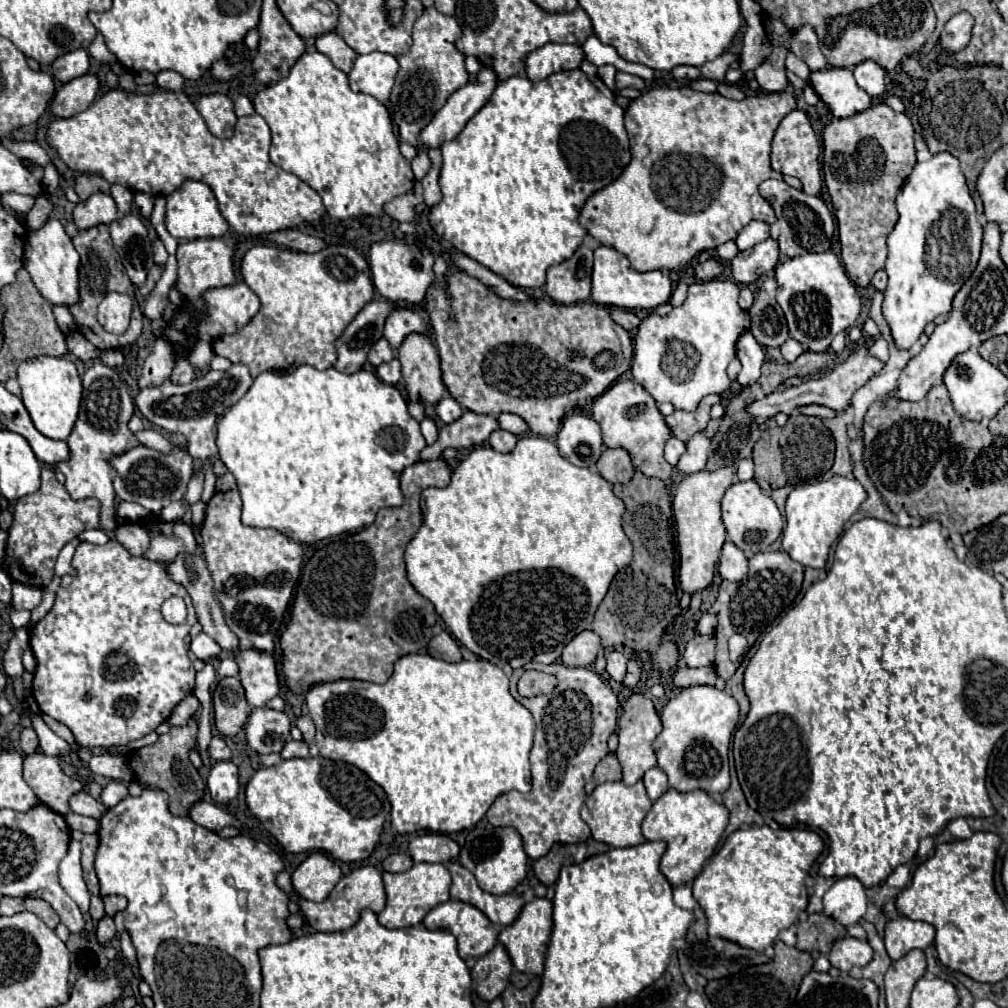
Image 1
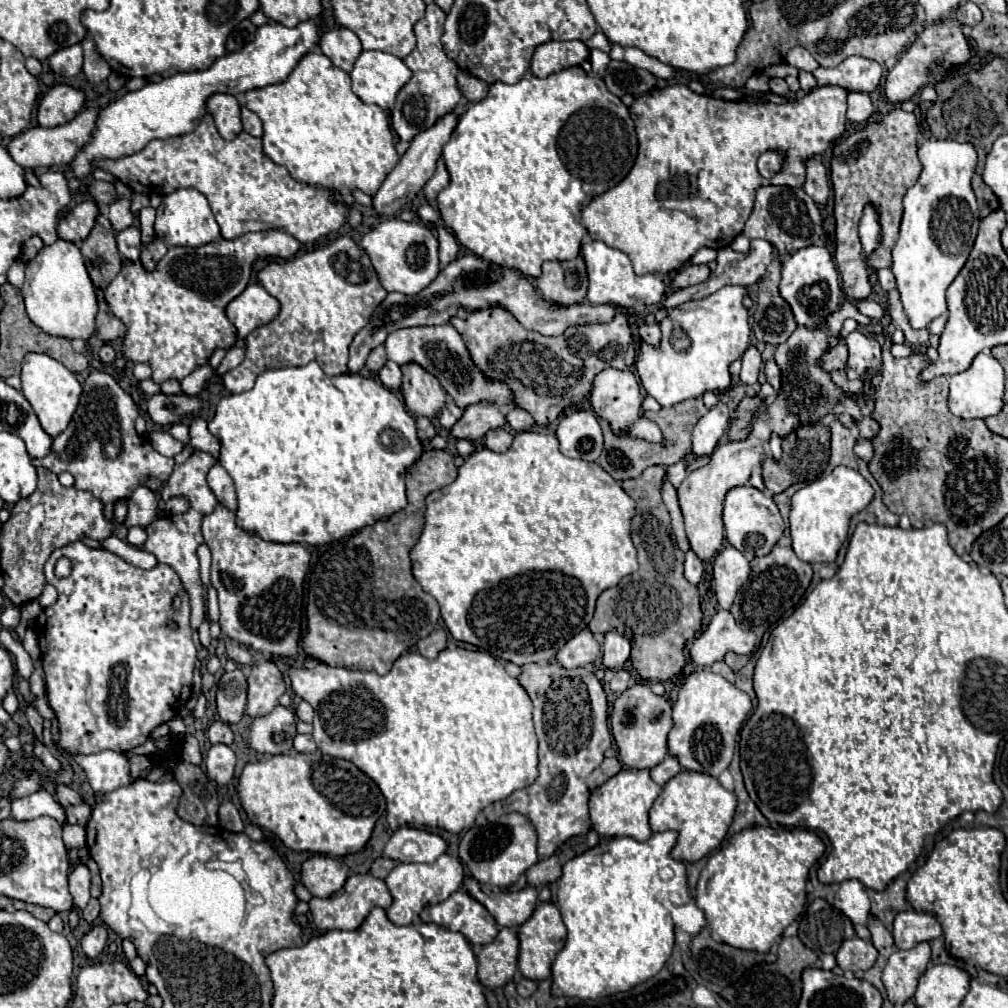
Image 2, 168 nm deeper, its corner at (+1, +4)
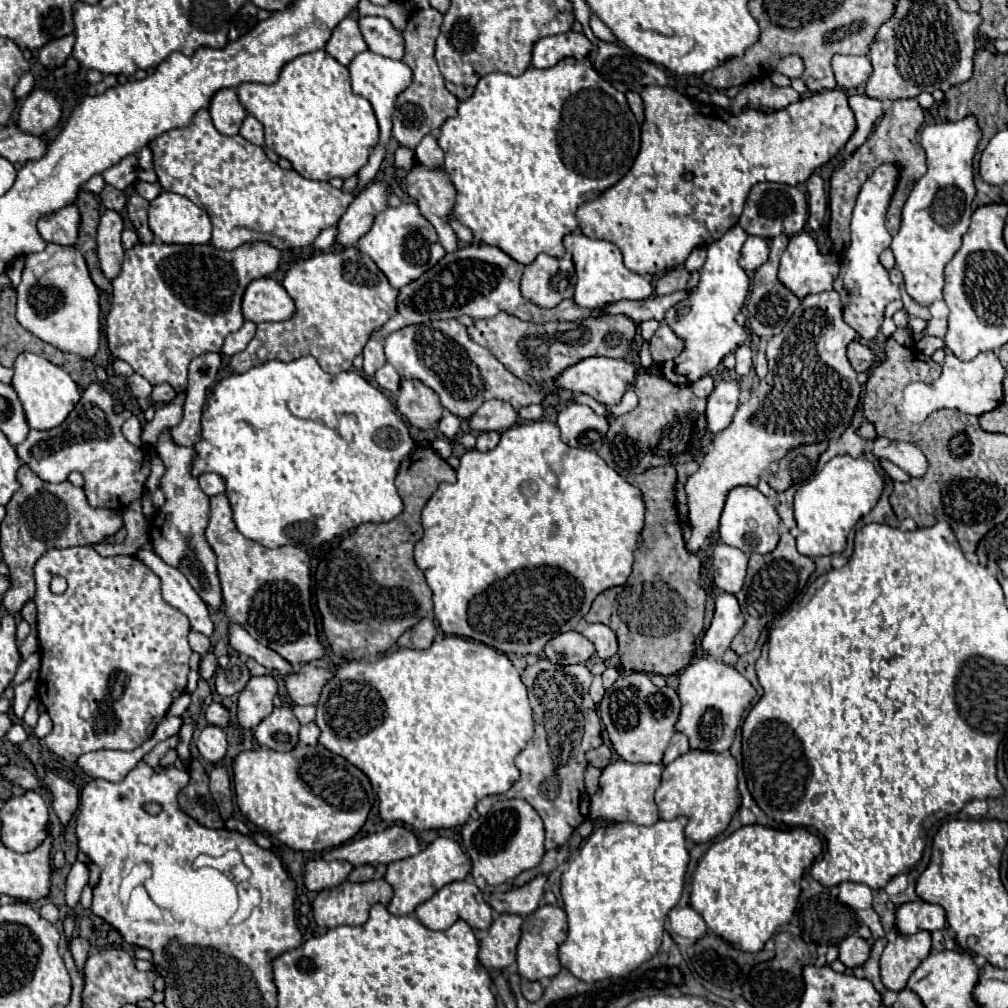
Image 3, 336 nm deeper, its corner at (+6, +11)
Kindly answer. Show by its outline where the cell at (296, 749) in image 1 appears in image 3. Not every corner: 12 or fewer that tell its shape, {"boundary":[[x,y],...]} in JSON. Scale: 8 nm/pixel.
{"boundary":[[317,723],[301,727],[299,739],[305,745],[317,745]]}

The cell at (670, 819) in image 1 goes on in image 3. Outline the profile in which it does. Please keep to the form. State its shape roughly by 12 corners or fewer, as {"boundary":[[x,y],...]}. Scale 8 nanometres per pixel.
{"boundary":[[691,749],[663,769],[661,819],[707,843],[739,809],[737,761]]}

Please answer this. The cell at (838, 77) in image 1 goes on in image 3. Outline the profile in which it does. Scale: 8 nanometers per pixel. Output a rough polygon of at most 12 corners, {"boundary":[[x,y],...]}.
{"boundary":[[861,93],[849,97],[857,129],[843,155],[867,141],[873,125],[883,115],[881,101]]}

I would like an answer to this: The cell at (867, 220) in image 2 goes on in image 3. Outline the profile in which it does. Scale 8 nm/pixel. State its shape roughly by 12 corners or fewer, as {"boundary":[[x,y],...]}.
{"boundary":[[897,163],[861,185],[851,243],[833,289],[843,319],[863,341],[881,329],[899,299],[879,263],[891,245],[885,213]]}

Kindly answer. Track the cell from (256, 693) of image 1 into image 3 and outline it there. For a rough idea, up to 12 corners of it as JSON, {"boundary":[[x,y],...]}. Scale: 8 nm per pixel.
{"boundary":[[251,677],[237,721],[255,729],[273,711],[277,681]]}

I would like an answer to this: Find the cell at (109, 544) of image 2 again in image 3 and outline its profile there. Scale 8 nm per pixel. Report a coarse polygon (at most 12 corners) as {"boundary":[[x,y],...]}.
{"boundary":[[151,549],[141,559],[161,579],[163,599],[211,637],[207,605],[187,577]]}

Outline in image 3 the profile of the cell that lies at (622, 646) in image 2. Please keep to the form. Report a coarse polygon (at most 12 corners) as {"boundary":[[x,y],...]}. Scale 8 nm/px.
{"boundary":[[591,623],[581,633],[601,659],[617,655],[617,637],[607,625]]}

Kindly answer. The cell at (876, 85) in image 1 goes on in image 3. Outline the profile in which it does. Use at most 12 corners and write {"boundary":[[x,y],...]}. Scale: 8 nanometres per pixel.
{"boundary":[[835,55],[831,69],[841,89],[865,85],[873,71],[867,57]]}

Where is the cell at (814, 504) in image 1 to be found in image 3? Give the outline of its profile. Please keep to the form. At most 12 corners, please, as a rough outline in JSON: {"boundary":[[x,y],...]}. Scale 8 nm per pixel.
{"boundary":[[833,457],[795,493],[797,551],[841,553],[885,479]]}

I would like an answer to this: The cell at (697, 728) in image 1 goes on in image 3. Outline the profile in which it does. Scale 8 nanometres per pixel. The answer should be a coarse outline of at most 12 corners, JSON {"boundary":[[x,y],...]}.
{"boundary":[[701,657],[679,677],[675,729],[725,753],[757,695],[735,667]]}

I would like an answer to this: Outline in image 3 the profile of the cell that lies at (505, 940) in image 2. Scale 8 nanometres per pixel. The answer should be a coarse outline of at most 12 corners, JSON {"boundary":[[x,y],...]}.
{"boundary":[[501,913],[481,939],[479,961],[487,969],[515,963],[519,915]]}

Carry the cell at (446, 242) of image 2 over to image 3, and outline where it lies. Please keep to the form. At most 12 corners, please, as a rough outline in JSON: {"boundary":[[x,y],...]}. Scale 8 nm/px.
{"boundary":[[415,165],[407,193],[435,227],[447,253],[457,235],[447,217],[455,185],[443,167]]}

